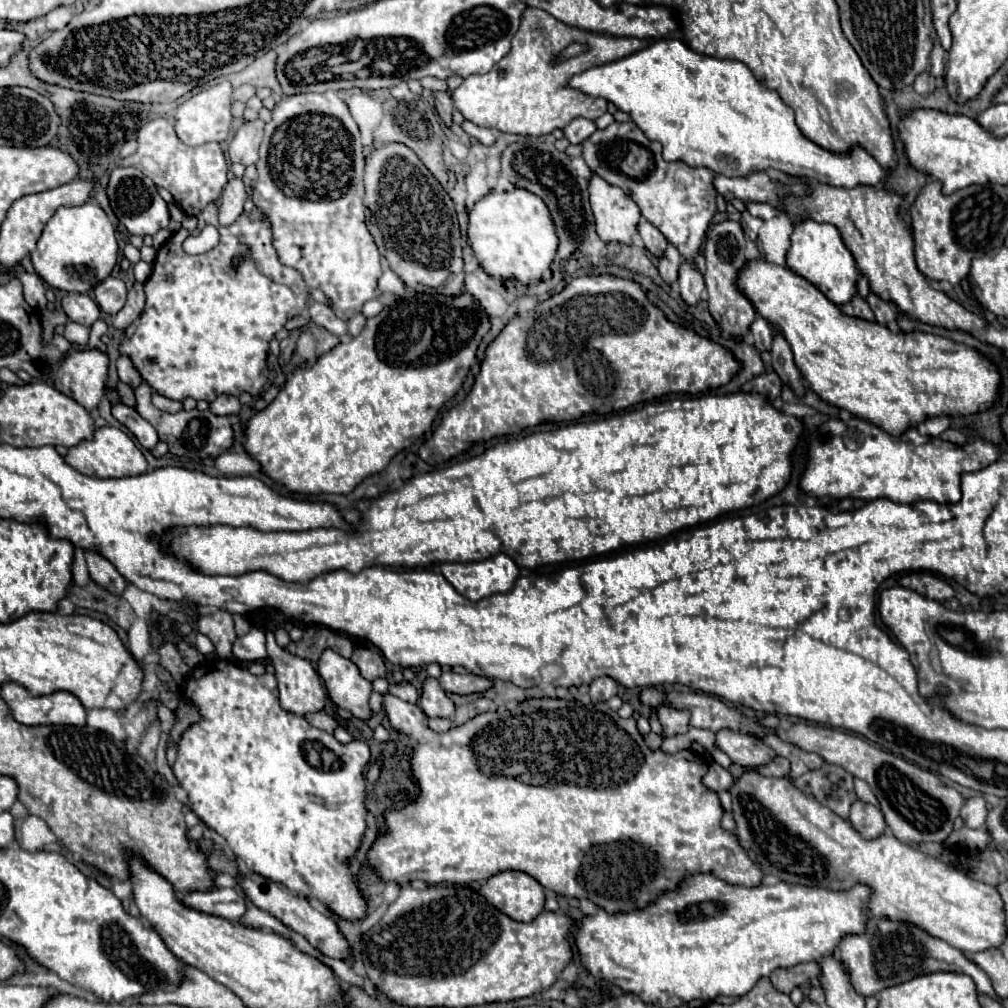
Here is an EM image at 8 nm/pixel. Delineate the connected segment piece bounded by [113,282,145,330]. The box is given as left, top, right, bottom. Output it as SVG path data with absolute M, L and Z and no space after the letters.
M135 282L133 288L127 294L127 304L115 314L113 318L113 326L119 330L125 330L133 320L137 320L143 312L145 306L145 292L143 292L143 284Z

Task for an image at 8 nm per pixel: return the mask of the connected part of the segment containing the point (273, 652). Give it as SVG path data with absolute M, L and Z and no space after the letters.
M267 630L267 654L275 666L275 676L279 680L279 702L281 708L295 714L295 716L305 716L311 712L323 710L327 702L327 688L323 686L323 680L319 678L317 670L309 664L309 660L303 660L299 656L289 654L287 650L279 648L275 642L275 632Z

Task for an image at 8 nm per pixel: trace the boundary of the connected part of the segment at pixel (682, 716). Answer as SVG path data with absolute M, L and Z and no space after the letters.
M661 704L657 708L657 718L663 726L663 736L675 736L675 734L685 734L689 728L689 710L675 710L669 704Z

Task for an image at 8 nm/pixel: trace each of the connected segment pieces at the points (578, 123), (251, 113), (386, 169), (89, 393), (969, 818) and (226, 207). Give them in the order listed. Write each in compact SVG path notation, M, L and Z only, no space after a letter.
M575 118L573 122L569 122L565 126L565 138L571 142L571 144L581 144L585 138L589 138L593 132L595 132L595 122L587 120L587 118Z
M254 96L250 98L246 104L247 105L245 106L244 119L246 121L253 121L258 119L259 111L263 107L262 101L258 97Z
M385 144L373 150L365 166L365 214L367 226L375 238L379 252L387 258L389 268L415 292L439 292L447 296L459 294L463 256L461 256L461 232L457 214L453 214L453 200L443 192L435 176L425 168L419 156L405 144Z
M99 350L69 352L53 376L53 386L91 412L103 398L107 368L109 358Z
M973 796L973 798L965 800L965 804L961 808L961 818L963 818L965 826L969 826L969 828L981 828L981 826L985 826L987 806L985 806L983 796Z
M231 178L221 194L219 202L219 222L221 224L231 224L239 218L243 212L243 202L245 202L245 186L241 178Z

